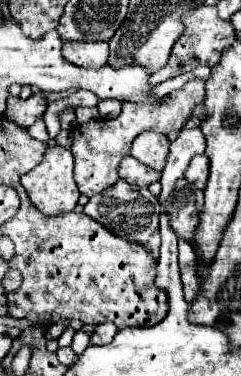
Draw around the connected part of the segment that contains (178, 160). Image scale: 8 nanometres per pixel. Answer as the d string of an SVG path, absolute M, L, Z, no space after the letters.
M199 128L193 130L181 130L177 140L171 142L169 146L169 154L167 154L167 164L163 168L163 176L161 176L161 184L163 190L159 194L159 202L165 208L167 200L173 192L175 182L185 174L185 168L189 166L191 158L205 152L205 136Z

